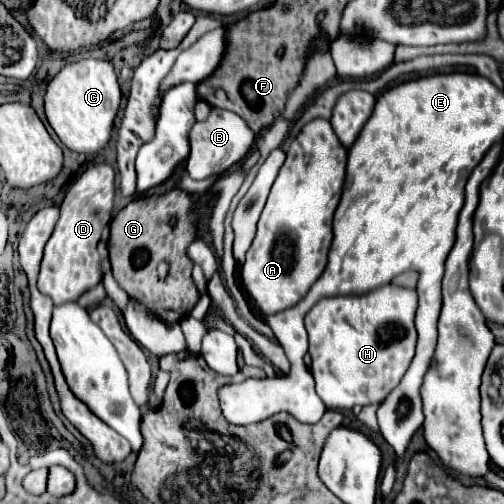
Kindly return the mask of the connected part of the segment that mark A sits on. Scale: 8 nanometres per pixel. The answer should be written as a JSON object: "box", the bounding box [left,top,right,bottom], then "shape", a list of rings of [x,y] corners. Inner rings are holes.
{"box":[241,119,347,315],"shape":[[[313,119],[309,121],[295,141],[287,149],[285,163],[281,165],[263,213],[257,223],[257,235],[253,239],[251,249],[247,251],[247,259],[241,267],[243,287],[255,305],[261,309],[263,315],[273,315],[285,311],[287,307],[297,305],[309,287],[319,279],[327,265],[327,251],[333,239],[333,213],[341,199],[341,187],[345,179],[345,163],[347,163],[347,149],[337,139],[331,123],[327,119]]]}

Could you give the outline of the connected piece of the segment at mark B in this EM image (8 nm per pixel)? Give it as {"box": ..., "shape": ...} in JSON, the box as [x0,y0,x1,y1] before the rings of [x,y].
{"box":[185,109,253,181],"shape":[[[211,109],[205,121],[197,121],[193,125],[189,139],[191,139],[191,153],[185,163],[185,169],[191,175],[191,179],[201,181],[213,175],[221,175],[229,167],[239,163],[253,145],[253,131],[239,115],[231,111],[223,111],[223,109]]]}

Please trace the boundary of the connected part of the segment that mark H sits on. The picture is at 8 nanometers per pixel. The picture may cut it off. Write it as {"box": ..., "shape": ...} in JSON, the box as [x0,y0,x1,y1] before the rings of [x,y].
{"box":[305,285,417,409],"shape":[[[383,285],[365,295],[349,297],[327,297],[315,303],[305,315],[305,329],[309,333],[309,355],[311,373],[317,383],[317,395],[327,405],[327,409],[353,409],[355,405],[381,403],[391,389],[395,389],[405,375],[413,355],[417,331],[413,325],[417,311],[415,289],[403,289],[397,285]]]}

